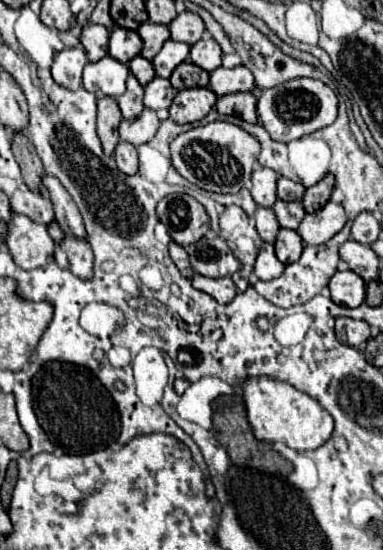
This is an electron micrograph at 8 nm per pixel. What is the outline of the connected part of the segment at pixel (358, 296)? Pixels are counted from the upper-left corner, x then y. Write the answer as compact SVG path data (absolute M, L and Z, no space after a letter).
M351 269L337 271L329 281L329 291L337 305L357 307L365 301L365 281Z

